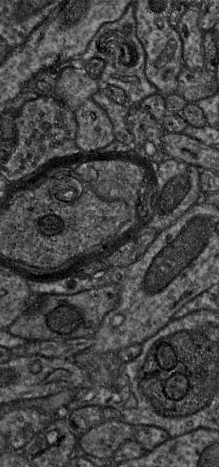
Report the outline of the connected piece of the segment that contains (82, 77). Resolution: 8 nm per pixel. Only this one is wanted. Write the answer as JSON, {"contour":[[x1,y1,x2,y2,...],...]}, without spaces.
{"contour":[[68,67,58,77,54,96,75,111,101,88,99,78,94,78,86,70]]}

